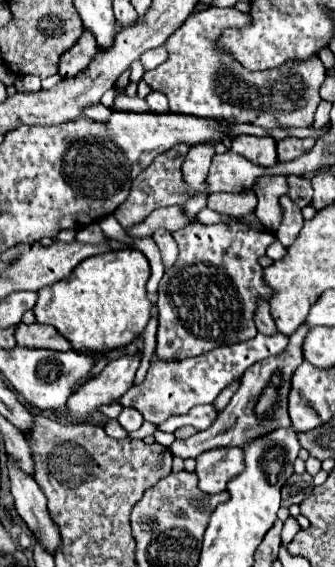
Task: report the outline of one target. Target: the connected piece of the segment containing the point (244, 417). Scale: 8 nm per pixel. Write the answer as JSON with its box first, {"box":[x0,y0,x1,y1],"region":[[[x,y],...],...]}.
{"box":[170,324,310,458],"region":[[[302,324],[290,336],[290,342],[284,348],[284,352],[280,352],[278,356],[270,356],[270,358],[266,358],[258,364],[252,364],[246,370],[246,376],[242,376],[238,392],[232,396],[230,404],[220,412],[220,416],[214,420],[214,424],[208,430],[198,432],[198,434],[194,434],[186,440],[174,440],[174,444],[170,446],[170,452],[174,456],[182,456],[182,458],[196,458],[198,454],[212,450],[212,448],[242,446],[250,438],[262,436],[262,432],[270,432],[270,428],[290,426],[290,416],[288,416],[288,410],[286,410],[290,376],[292,376],[294,368],[298,368],[298,364],[304,362],[302,342],[304,342],[308,332],[310,332],[310,328],[306,324]]]}

